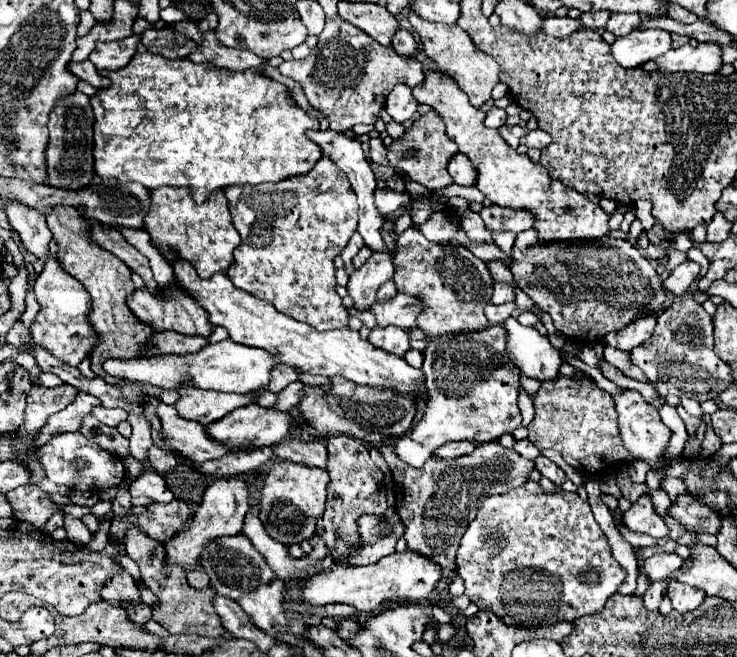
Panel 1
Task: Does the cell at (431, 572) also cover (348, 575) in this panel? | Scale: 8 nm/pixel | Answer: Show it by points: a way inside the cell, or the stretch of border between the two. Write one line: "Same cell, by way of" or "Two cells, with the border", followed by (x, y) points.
Same cell, by way of (389, 574)

